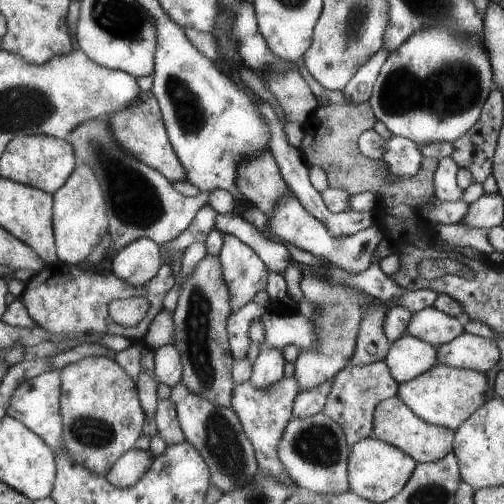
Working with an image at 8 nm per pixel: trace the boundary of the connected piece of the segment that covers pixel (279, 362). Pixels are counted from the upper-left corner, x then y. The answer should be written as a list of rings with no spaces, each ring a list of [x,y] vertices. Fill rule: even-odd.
[[[265,342],[259,346],[259,349],[261,351],[254,364],[250,382],[263,389],[278,383],[283,378],[285,360],[281,349],[269,347]]]

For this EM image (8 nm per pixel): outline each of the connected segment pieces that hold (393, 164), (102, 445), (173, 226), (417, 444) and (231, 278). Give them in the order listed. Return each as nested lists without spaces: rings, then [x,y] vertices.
[[[394,135],[386,140],[382,160],[389,168],[391,179],[405,179],[414,176],[420,168],[423,154],[419,146],[409,138]]]
[[[108,355],[91,356],[63,369],[61,408],[65,431],[63,441],[71,457],[94,474],[108,476],[142,434],[144,411],[132,376]]]
[[[109,118],[90,119],[82,123],[69,138],[75,146],[80,163],[95,168],[103,184],[104,192],[110,205],[111,236],[117,249],[122,252],[136,239],[144,237],[163,245],[187,230],[193,216],[209,202],[206,192],[195,197],[185,197],[176,192],[163,174],[154,167],[136,160],[117,143],[111,133]]]
[[[398,395],[376,405],[373,416],[373,434],[376,439],[403,449],[418,463],[437,461],[454,450],[455,431],[430,424],[420,417]]]
[[[223,233],[223,245],[219,254],[223,264],[223,276],[227,281],[229,291],[232,292],[232,315],[241,306],[252,301],[252,297],[266,288],[269,268],[266,263],[256,254],[256,251],[241,241],[237,236]]]

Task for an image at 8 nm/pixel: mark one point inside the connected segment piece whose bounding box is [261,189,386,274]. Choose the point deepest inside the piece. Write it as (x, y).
(290, 222)

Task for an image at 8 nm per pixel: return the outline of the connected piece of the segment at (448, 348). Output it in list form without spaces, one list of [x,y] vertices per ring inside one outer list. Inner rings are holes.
[[[466,332],[450,343],[443,344],[437,352],[440,364],[482,371],[489,375],[493,375],[500,357],[496,341]]]

